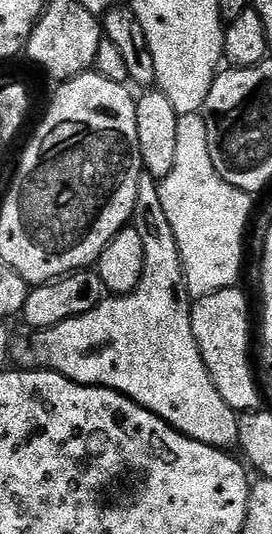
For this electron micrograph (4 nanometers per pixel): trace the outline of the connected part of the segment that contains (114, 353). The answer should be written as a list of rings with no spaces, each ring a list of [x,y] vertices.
[[[142,175],[139,179],[131,228],[139,231],[139,239],[143,239],[143,275],[139,283],[130,293],[106,296],[94,309],[87,311],[87,315],[67,319],[55,327],[38,332],[34,336],[37,338],[25,349],[25,361],[29,364],[26,366],[61,373],[80,385],[114,389],[116,393],[130,397],[136,405],[141,405],[166,421],[184,437],[209,445],[212,449],[232,450],[237,445],[239,435],[239,414],[225,402],[223,395],[219,395],[207,371],[207,363],[203,363],[199,343],[195,343],[189,318],[191,298],[189,290],[185,288],[179,243],[175,239],[175,231],[171,231],[171,223],[167,223],[167,215],[163,212],[158,182],[148,175]]]

